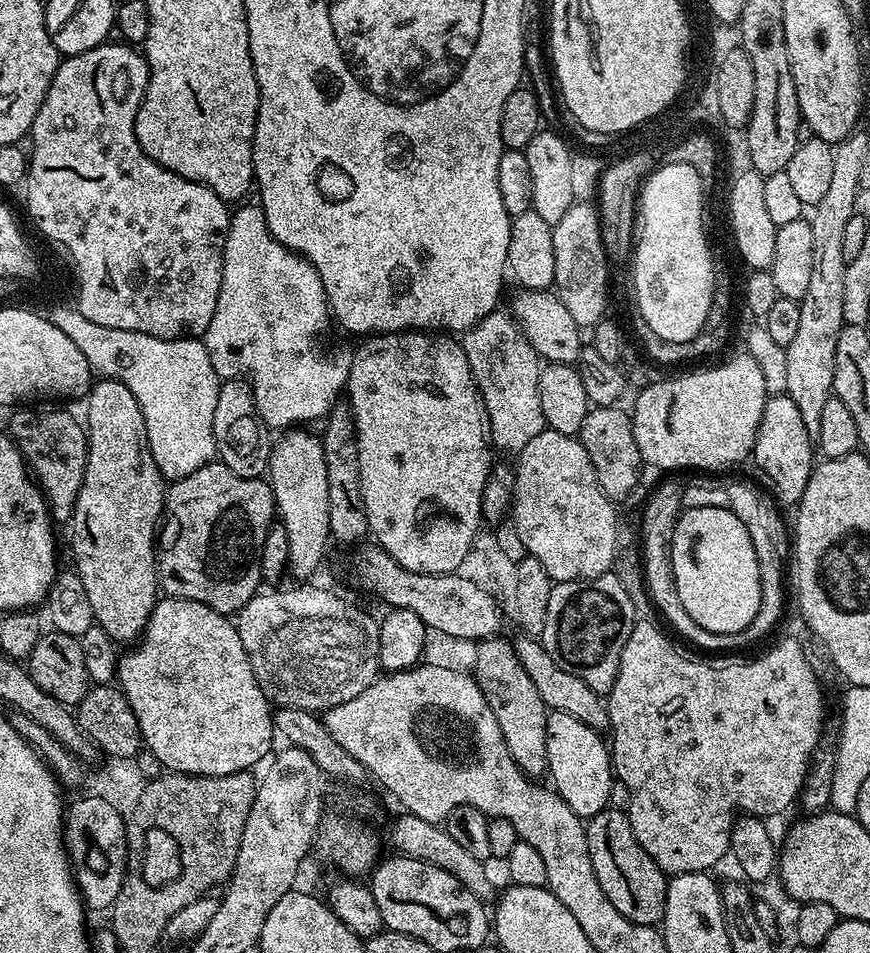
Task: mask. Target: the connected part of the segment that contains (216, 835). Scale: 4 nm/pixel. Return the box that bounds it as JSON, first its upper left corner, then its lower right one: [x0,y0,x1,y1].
[137,770,258,892]

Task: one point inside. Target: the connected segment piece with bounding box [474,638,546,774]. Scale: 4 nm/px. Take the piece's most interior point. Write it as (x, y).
(521, 714)

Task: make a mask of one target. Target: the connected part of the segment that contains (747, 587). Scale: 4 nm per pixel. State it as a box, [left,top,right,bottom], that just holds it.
[672,506,762,634]

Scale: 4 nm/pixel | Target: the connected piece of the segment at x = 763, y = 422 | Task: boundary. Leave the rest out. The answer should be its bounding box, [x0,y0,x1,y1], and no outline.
[750,395,814,506]

